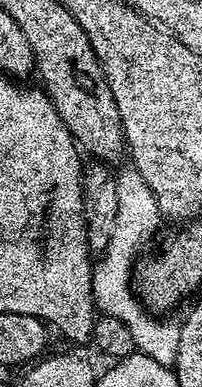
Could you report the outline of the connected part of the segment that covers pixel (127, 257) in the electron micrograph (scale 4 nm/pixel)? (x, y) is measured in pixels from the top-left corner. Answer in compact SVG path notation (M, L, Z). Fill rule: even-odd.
M125 166L120 173L116 173L115 179L115 218L109 231L109 239L103 245L101 257L91 272L91 299L96 311L102 316L119 318L127 330L131 330L133 347L147 358L153 358L165 368L173 368L177 362L177 333L178 329L169 324L164 324L164 319L150 314L137 299L131 283L131 273L135 267L135 261L146 251L145 243L153 236L157 228L159 213L157 200L153 191L139 178L139 174L132 166Z

